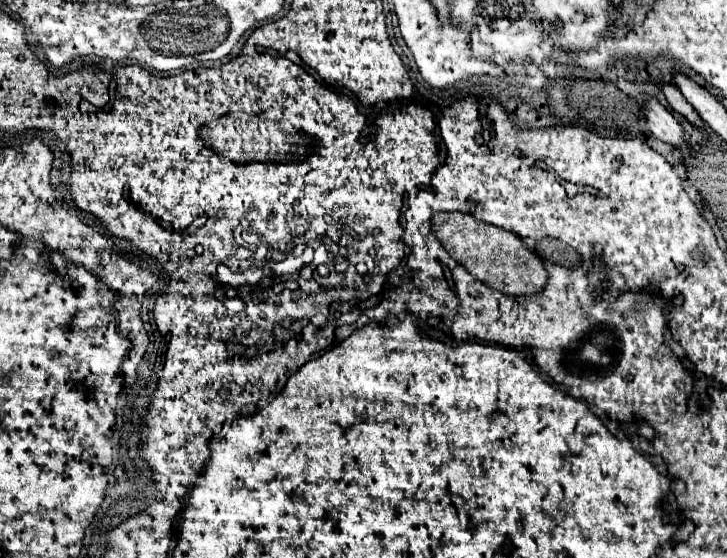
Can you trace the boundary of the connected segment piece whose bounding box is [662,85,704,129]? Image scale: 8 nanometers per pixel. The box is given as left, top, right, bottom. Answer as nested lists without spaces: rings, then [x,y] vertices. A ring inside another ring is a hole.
[[[664,85],[662,91],[664,91],[664,95],[666,95],[670,107],[672,107],[676,113],[684,115],[696,129],[704,129],[704,121],[702,121],[702,117],[696,115],[696,109],[694,109],[694,107],[692,107],[692,105],[678,93],[676,87],[672,87],[672,85]]]

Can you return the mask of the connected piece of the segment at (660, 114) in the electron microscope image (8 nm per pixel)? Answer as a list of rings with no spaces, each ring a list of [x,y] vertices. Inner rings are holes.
[[[650,97],[646,103],[646,119],[648,119],[650,131],[658,139],[662,139],[678,149],[686,143],[686,133],[684,133],[684,127],[680,125],[680,121],[674,119],[674,115],[668,113],[664,109],[664,105],[660,105],[654,97]]]

